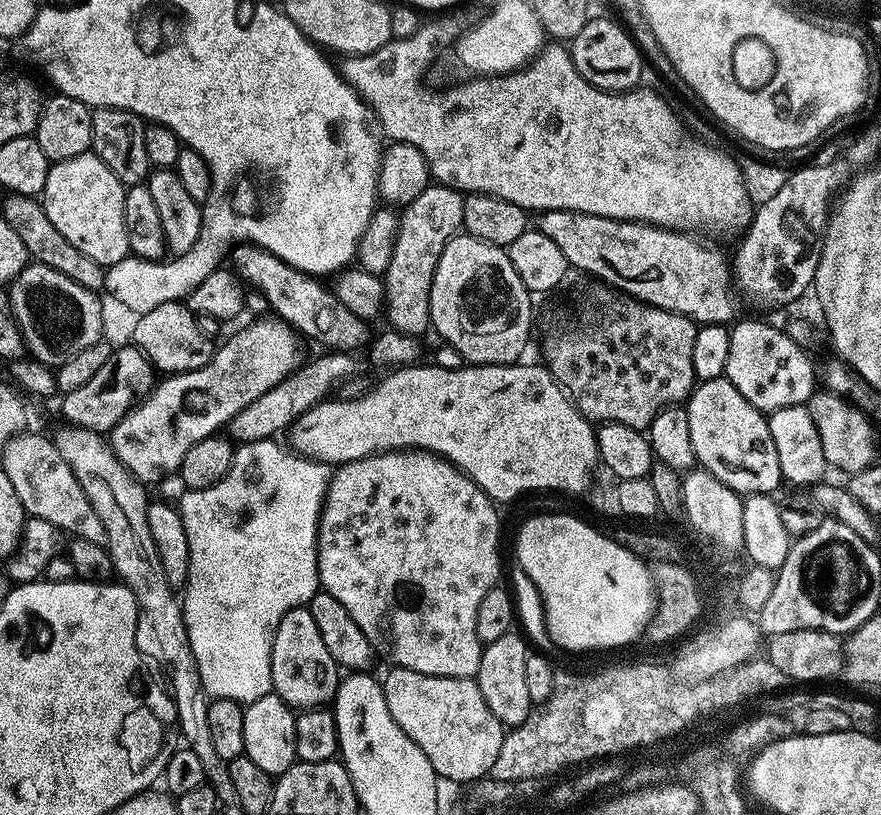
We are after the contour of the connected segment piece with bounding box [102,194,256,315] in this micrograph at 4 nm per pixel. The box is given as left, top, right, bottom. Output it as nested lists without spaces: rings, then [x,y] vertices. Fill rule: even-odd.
[[[208,194],[201,205],[198,238],[188,251],[175,255],[166,264],[142,260],[139,257],[124,257],[122,262],[111,264],[105,269],[103,293],[131,310],[136,310],[140,315],[149,313],[158,305],[177,303],[185,299],[221,267],[220,262],[227,259],[234,246],[241,243],[256,245],[256,236],[252,236],[256,220],[252,220],[252,216],[240,216],[236,208],[240,208],[240,200],[212,200],[211,194]]]

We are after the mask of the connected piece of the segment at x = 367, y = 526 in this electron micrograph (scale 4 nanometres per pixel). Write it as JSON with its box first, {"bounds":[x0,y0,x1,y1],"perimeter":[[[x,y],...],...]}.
{"bounds":[316,454,500,678],"perimeter":[[[433,454],[428,459],[428,516],[414,516],[414,506],[400,506],[400,504],[362,504],[362,488],[348,488],[348,498],[342,492],[330,502],[322,502],[320,519],[316,529],[316,570],[319,573],[320,585],[342,604],[346,614],[358,624],[358,630],[366,634],[372,643],[373,653],[385,656],[398,668],[409,668],[422,674],[431,676],[455,676],[457,678],[475,677],[480,661],[482,645],[476,639],[476,610],[478,602],[486,598],[491,588],[497,587],[500,576],[500,516],[496,513],[497,505],[488,499],[488,495],[460,471],[455,464]]]}

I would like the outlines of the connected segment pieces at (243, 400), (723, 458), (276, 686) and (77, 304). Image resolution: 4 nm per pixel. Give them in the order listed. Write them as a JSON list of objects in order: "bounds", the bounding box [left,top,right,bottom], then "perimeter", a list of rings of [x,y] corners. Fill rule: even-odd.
[{"bounds":[145,319,299,460],"perimeter":[[[281,319],[270,324],[254,324],[248,330],[248,336],[234,336],[221,349],[213,353],[212,363],[198,371],[177,373],[164,378],[150,392],[145,400],[150,404],[164,404],[164,408],[171,408],[175,404],[181,405],[184,394],[195,391],[202,394],[202,412],[180,413],[175,423],[176,436],[180,440],[172,440],[176,448],[180,448],[180,460],[185,457],[190,446],[217,433],[227,425],[244,407],[256,398],[274,388],[294,370],[288,365],[291,360],[299,359],[299,352],[294,345],[295,329]],[[164,396],[164,400],[160,400]],[[220,427],[220,428],[219,428]]]},{"bounds":[686,378,782,498],"perimeter":[[[726,378],[703,381],[689,395],[686,411],[692,455],[703,471],[744,498],[775,493],[775,488],[782,484],[782,477],[765,413],[742,398],[740,391]]]},{"bounds":[272,607,342,710],"perimeter":[[[307,607],[292,608],[272,636],[272,692],[293,710],[320,710],[336,699],[342,676]]]},{"bounds":[10,262,101,364],"perimeter":[[[39,262],[29,263],[17,274],[10,285],[10,303],[16,324],[24,336],[31,359],[40,364],[65,364],[78,350],[94,346],[101,337],[101,297],[95,291],[83,288],[70,277]]]}]

